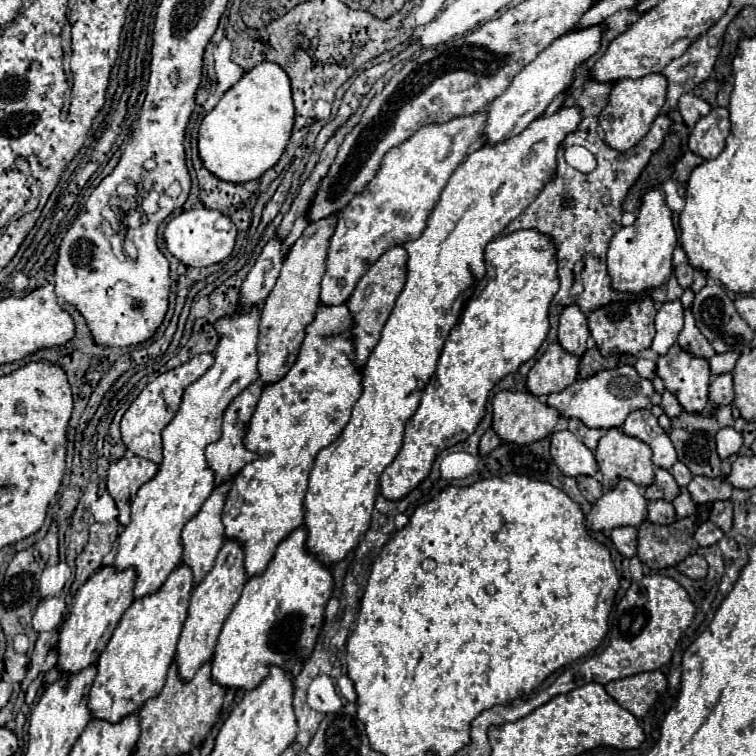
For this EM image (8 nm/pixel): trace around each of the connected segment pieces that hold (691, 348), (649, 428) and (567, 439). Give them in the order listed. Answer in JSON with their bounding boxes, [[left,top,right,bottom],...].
[[678,308,716,358],[622,410,676,468],[550,432,598,476]]

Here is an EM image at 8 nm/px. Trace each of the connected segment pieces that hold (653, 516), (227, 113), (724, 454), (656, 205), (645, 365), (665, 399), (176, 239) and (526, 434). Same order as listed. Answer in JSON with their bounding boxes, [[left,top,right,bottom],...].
[[648,500,676,524],[198,62,294,182],[716,428,742,460],[608,184,676,292],[634,358,656,380],[660,390,682,418],[164,208,236,268],[492,390,560,444]]

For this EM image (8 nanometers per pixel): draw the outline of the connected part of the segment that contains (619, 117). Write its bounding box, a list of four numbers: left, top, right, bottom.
[598,74,666,152]

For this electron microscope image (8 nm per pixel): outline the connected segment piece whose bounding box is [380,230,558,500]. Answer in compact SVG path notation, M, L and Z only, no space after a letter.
M518 230L506 236L498 236L492 242L488 242L484 250L484 264L488 268L488 274L474 288L472 298L468 300L462 312L462 320L458 320L458 324L450 330L446 344L440 352L438 368L436 368L438 378L432 376L432 380L424 388L416 414L406 422L402 448L394 458L394 462L380 476L380 490L386 500L402 500L430 474L434 458L444 448L464 442L470 434L474 434L476 426L486 414L486 400L494 384L506 374L516 372L518 366L530 360L538 352L540 344L546 340L550 328L548 306L552 296L558 292L556 258L548 236L536 230Z

